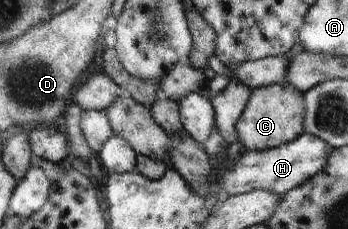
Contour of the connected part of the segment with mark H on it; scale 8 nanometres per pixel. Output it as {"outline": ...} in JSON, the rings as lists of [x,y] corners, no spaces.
{"outline":[[[304,133],[293,142],[285,143],[280,147],[264,151],[247,150],[240,159],[236,159],[230,165],[230,171],[223,169],[222,189],[229,196],[260,189],[283,194],[300,186],[301,183],[308,182],[314,175],[320,173],[326,167],[328,158],[328,143],[324,143],[320,137]]]}

